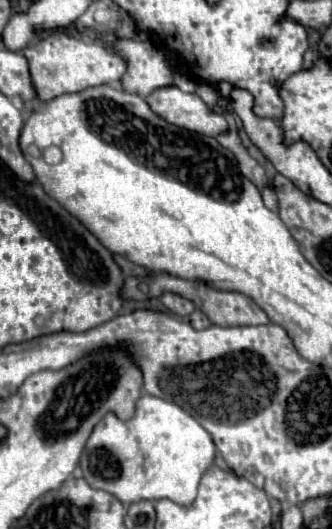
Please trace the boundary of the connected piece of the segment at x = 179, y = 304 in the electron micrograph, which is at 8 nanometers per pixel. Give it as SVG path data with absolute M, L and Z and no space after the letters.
M164 293L164 295L160 297L160 301L162 301L174 315L180 315L180 317L186 317L186 315L190 315L190 313L194 311L194 303L192 303L192 301L184 299L184 297L180 297L180 295L174 295L174 293Z

